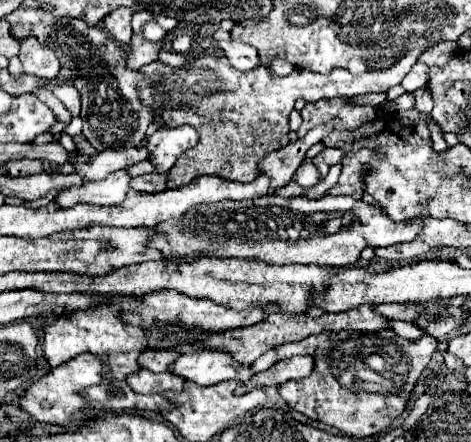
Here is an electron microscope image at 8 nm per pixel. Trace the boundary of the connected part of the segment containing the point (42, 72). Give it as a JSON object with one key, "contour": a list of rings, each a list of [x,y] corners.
{"contour":[[[34,36],[20,38],[20,52],[18,58],[22,62],[24,72],[36,74],[40,78],[54,78],[60,70],[60,60],[58,56],[42,46]]]}

